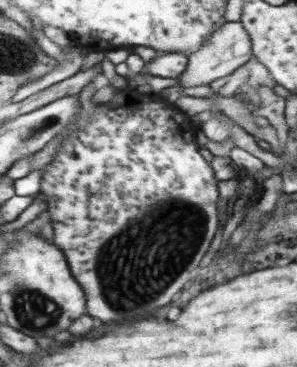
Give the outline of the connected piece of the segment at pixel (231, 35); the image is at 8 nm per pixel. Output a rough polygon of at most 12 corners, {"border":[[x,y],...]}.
{"border":[[227,22],[187,57],[181,87],[210,85],[252,57],[242,23]]}

